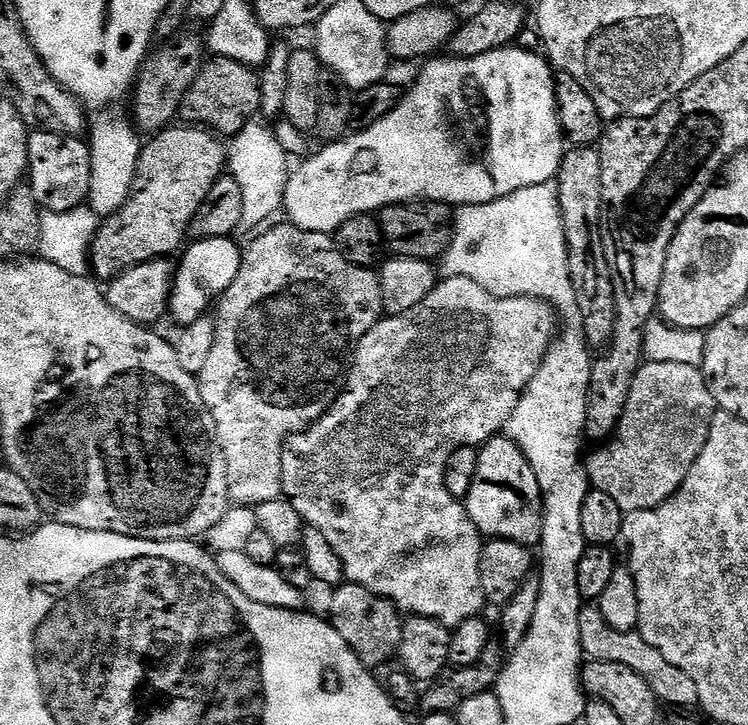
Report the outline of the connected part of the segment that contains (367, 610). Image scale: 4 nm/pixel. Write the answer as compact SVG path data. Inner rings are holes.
M344 582L333 592L336 593L332 596L330 623L361 664L373 666L372 664L386 663L391 656L393 659L402 631L402 616L396 605L357 584Z

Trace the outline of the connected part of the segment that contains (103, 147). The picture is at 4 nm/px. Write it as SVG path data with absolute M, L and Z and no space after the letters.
M96 120L92 124L92 181L86 204L100 218L113 216L132 193L132 183L136 177L136 163L140 157L142 140L134 127L133 121L128 120Z

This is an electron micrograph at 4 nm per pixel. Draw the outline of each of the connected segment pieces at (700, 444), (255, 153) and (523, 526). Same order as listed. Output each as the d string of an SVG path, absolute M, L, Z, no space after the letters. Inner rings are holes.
M661 358L657 364L642 363L630 386L626 410L616 427L616 435L607 445L612 456L606 457L597 468L587 469L591 487L614 498L624 514L645 512L665 504L684 485L686 474L690 474L694 462L698 462L706 446L706 438L710 438L710 426L717 411L711 387L704 380L704 373L697 365L679 364L667 358Z
M252 119L231 139L226 160L228 172L238 182L242 192L242 222L238 224L234 238L239 243L247 243L276 212L283 209L285 188L290 175L290 158L280 146L275 131L263 121Z
M497 434L492 437L491 440L486 441L486 443L479 449L480 457L478 458L478 470L474 474L474 482L470 486L466 497L466 507L468 510L468 516L474 522L474 526L480 532L481 537L491 538L494 540L509 540L510 542L522 544L525 546L536 546L539 545L540 535L544 533L544 497L540 494L540 487L536 481L536 475L534 470L530 466L528 460L524 456L524 452L518 447L518 445L513 441L509 440L507 435Z

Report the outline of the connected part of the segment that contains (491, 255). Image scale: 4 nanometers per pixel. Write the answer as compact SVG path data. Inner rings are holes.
M555 183L523 188L489 204L457 207L454 212L452 245L442 257L443 264L448 276L465 276L501 300L517 296L541 300L557 313L560 311L568 320L576 322L580 319L580 307L576 304L576 291L568 269L568 243L560 213L560 190Z

